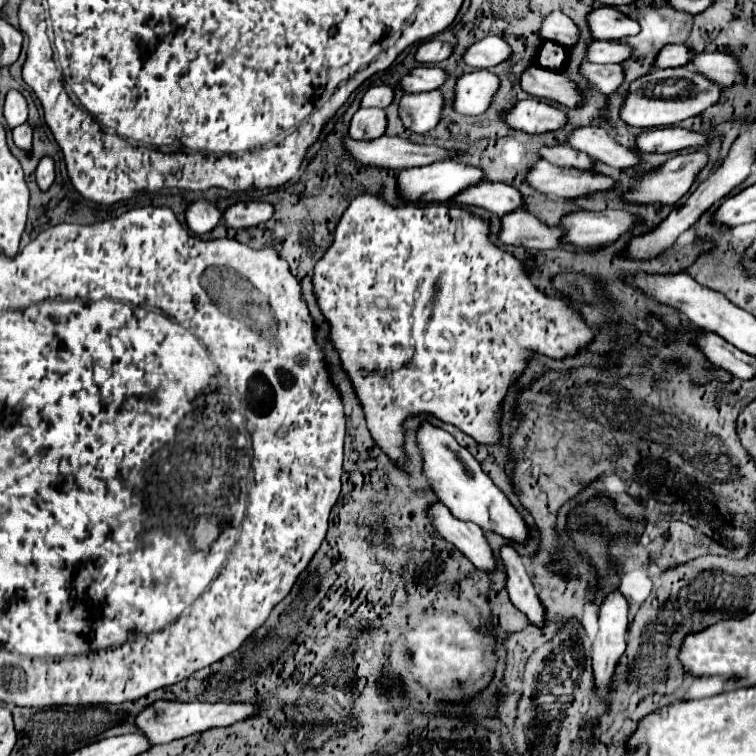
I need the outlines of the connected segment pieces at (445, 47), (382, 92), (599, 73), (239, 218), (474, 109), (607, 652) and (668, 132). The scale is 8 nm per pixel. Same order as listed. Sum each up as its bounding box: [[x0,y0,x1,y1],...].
[[416,40,452,64],[360,86,394,108],[580,64,622,94],[222,200,274,228],[454,70,498,116],[592,590,628,694],[636,126,706,152]]

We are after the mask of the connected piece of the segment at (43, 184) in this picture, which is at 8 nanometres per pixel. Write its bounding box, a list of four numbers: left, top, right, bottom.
[36,158,54,190]

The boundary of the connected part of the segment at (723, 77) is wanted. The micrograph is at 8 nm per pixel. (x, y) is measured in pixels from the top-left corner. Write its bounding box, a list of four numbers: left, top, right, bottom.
[690,52,740,86]

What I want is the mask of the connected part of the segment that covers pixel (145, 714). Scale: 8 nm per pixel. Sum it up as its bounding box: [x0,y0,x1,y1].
[136,700,256,744]

